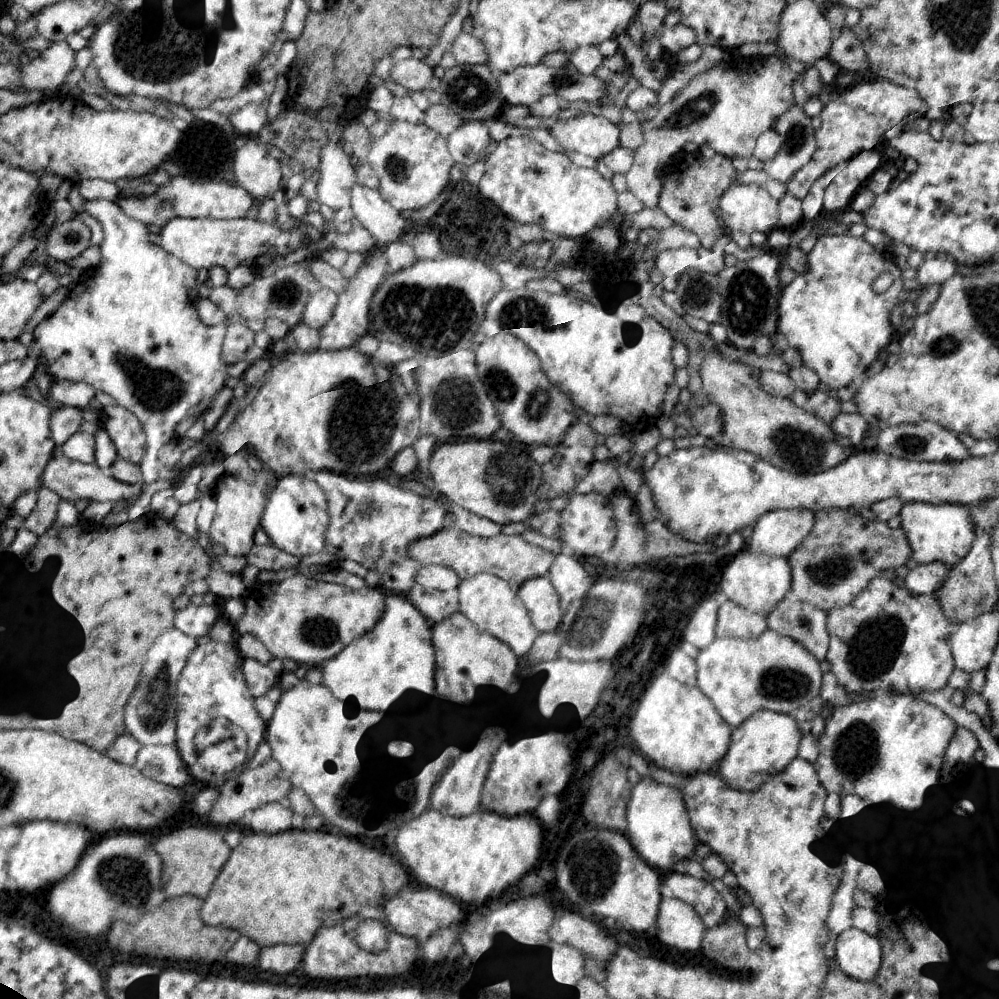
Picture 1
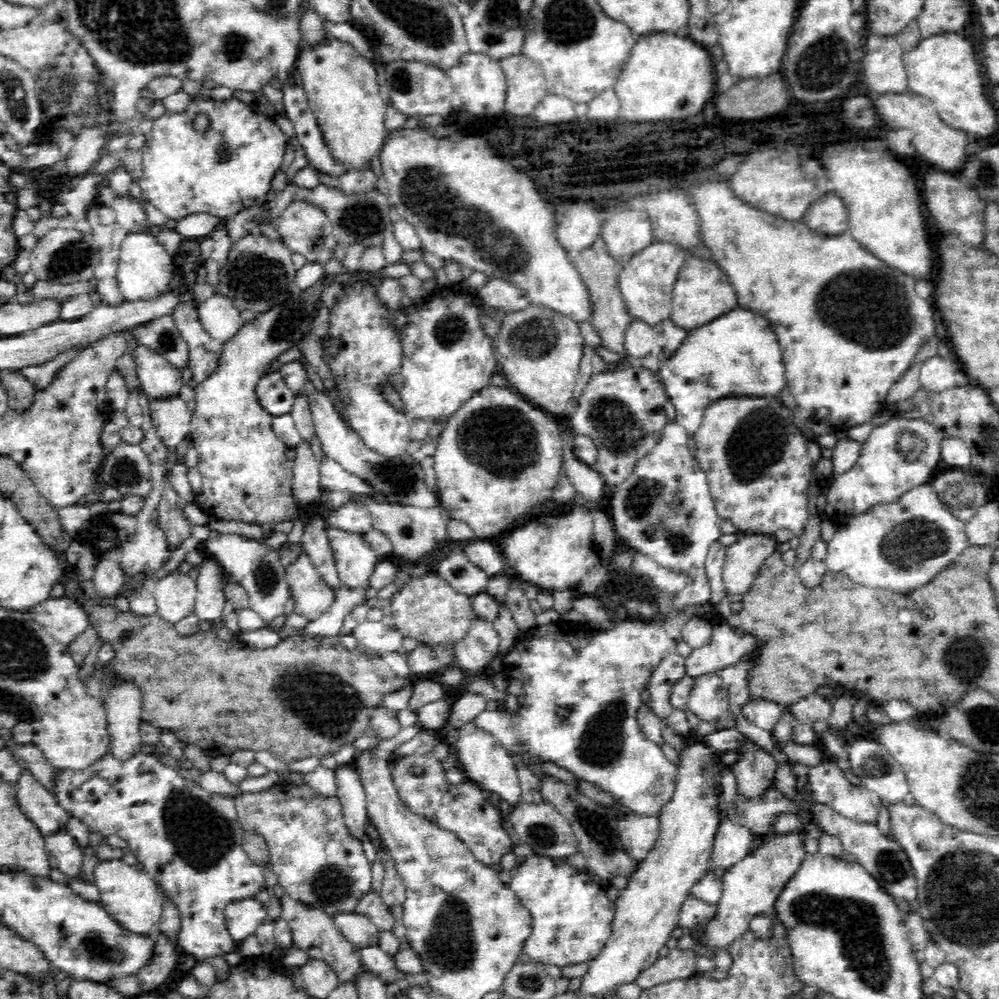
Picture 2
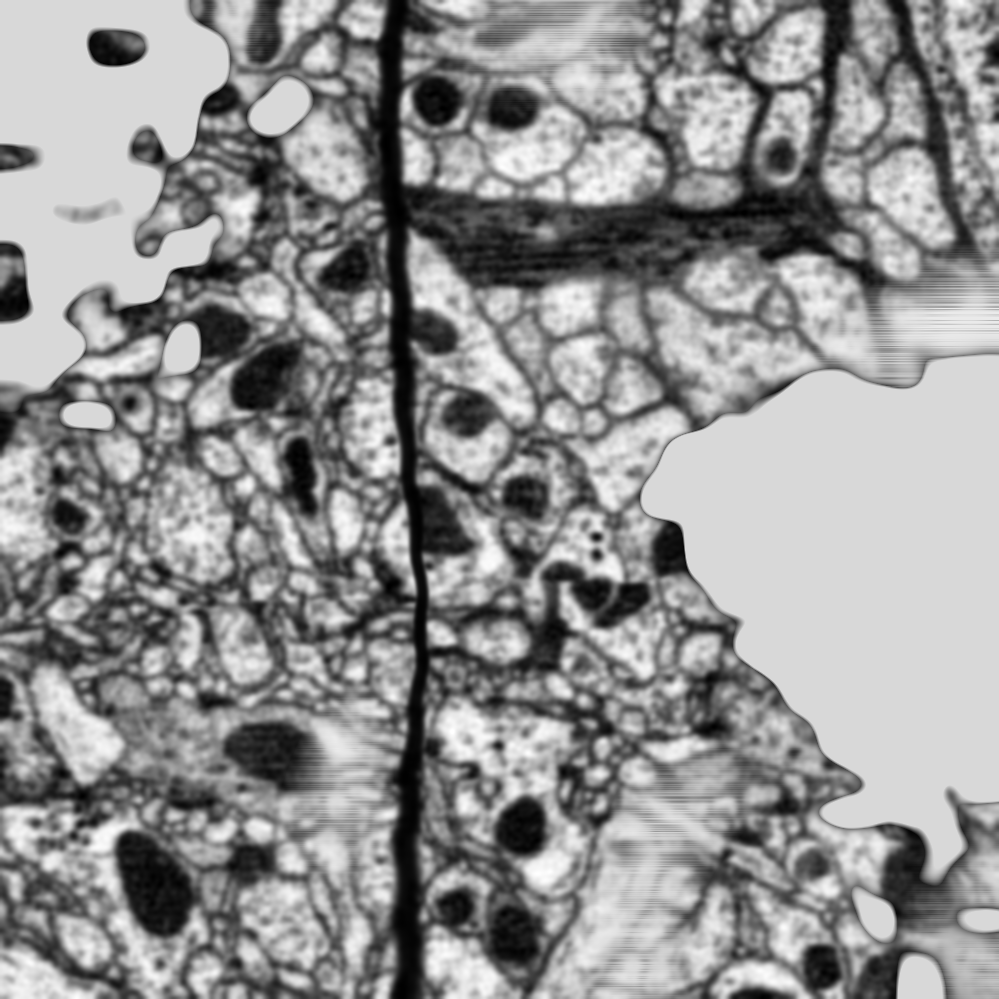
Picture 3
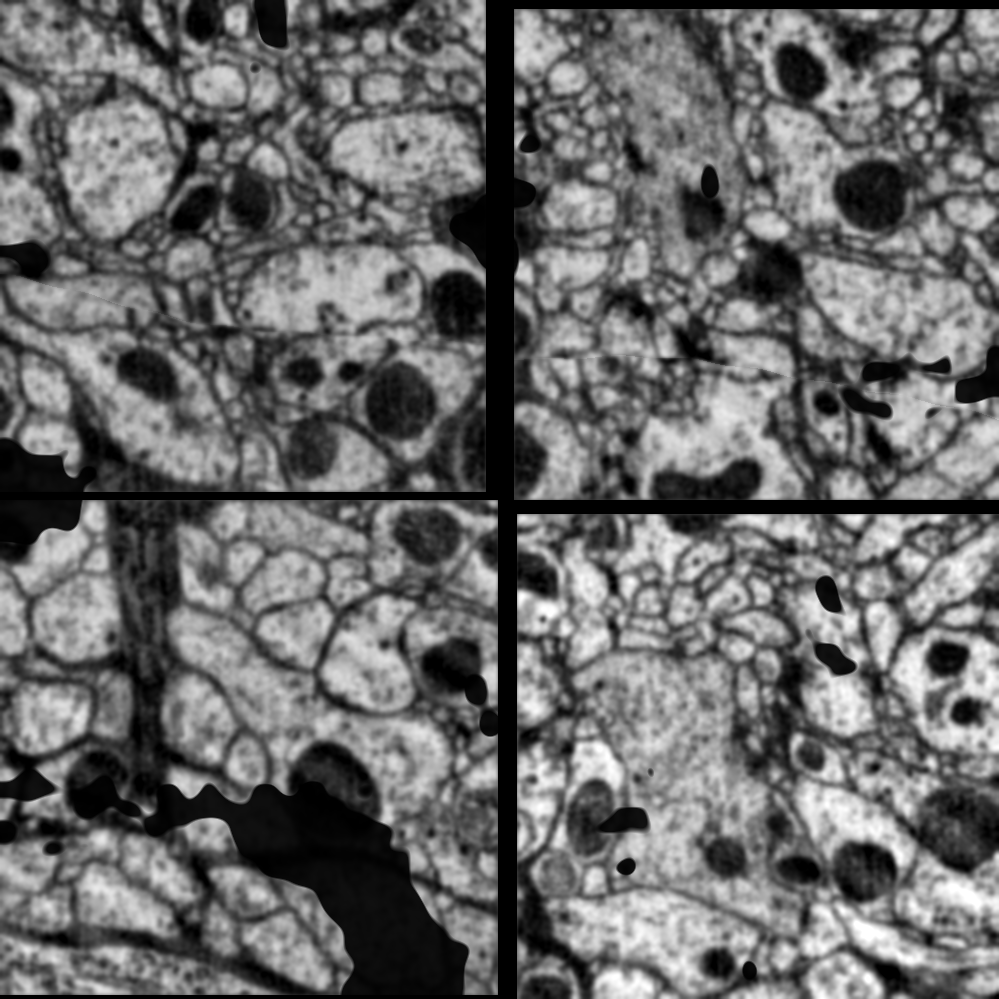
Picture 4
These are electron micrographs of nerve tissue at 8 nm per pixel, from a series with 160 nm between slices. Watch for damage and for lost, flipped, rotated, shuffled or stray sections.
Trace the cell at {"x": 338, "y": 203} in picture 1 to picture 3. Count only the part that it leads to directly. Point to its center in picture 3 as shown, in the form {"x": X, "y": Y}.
{"x": 370, "y": 706}

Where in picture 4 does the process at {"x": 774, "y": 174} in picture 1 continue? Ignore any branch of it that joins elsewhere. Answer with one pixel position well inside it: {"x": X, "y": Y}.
{"x": 197, "y": 11}

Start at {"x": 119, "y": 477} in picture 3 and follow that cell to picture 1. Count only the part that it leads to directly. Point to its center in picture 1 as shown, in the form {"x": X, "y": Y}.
{"x": 594, "y": 137}

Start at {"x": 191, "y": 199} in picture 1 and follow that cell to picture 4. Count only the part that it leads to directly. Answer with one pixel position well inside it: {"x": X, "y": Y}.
{"x": 738, "y": 316}

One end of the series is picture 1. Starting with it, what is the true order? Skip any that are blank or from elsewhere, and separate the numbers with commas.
1, 4, 2, 3

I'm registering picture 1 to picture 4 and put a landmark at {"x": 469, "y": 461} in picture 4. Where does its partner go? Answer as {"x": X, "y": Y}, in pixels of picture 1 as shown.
{"x": 368, "y": 431}

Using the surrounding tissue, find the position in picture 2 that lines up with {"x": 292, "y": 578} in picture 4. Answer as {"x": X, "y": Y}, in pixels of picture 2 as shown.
{"x": 646, "y": 296}

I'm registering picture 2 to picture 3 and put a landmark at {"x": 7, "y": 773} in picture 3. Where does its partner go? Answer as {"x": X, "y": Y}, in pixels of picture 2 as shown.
{"x": 47, "y": 728}

